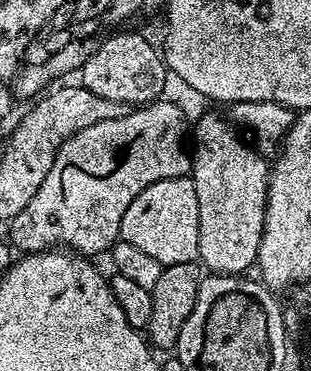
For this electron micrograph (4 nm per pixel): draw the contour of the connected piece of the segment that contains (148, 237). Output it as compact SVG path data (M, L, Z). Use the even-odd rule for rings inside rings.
M190 175L182 176L181 178L158 180L153 182L153 186L141 190L141 194L137 194L137 198L133 198L132 204L129 205L129 210L125 210L125 218L121 218L121 226L119 227L120 240L139 247L144 254L157 258L157 262L164 266L180 264L181 262L196 263L199 258L198 237L197 186L191 181Z

